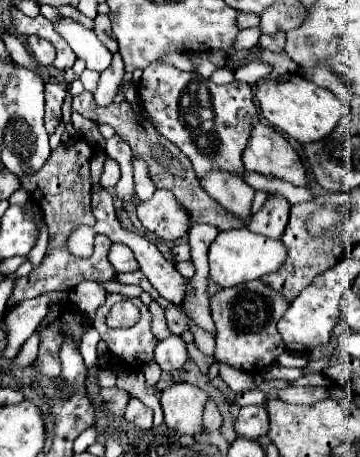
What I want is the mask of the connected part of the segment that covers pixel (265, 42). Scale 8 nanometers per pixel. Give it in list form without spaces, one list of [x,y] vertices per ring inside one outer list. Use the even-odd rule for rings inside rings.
[[[278,32],[276,36],[264,36],[264,34],[260,36],[260,46],[266,50],[272,50],[272,52],[282,52],[284,42],[286,42],[286,36],[282,32]]]

